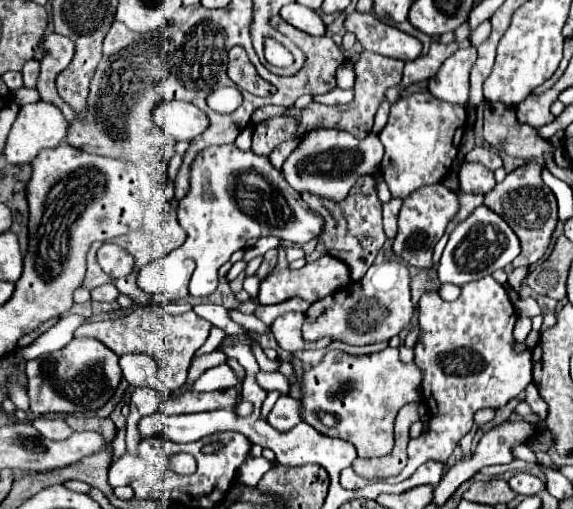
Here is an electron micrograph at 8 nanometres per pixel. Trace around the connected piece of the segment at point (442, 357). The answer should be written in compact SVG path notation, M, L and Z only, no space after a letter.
M491 275L463 285L459 299L451 303L443 301L437 291L427 291L421 297L419 301L419 339L415 345L415 363L423 373L423 405L429 411L431 423L429 423L429 433L419 435L417 439L409 441L409 447L407 447L409 461L397 477L386 479L388 483L399 483L411 477L415 469L429 459L445 461L457 447L459 439L471 431L473 413L477 409L481 407L501 409L533 381L531 353L515 349L517 345L513 337L515 319L517 319L517 311L509 303L505 287L499 285Z

